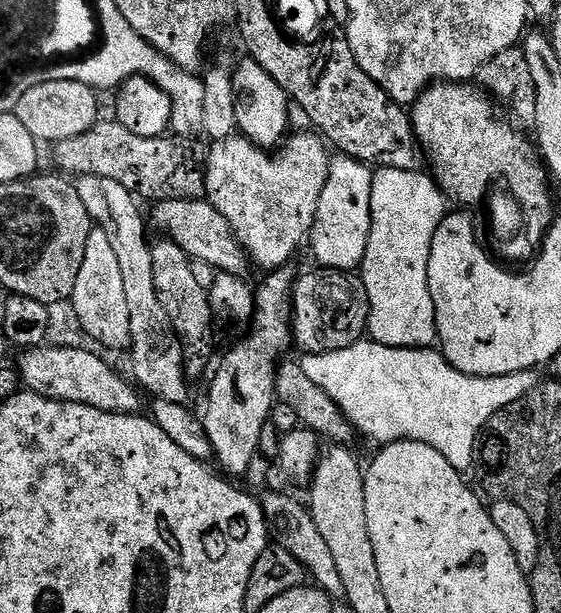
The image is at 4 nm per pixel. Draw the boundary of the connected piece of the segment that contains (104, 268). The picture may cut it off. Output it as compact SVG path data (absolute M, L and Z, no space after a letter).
M97 227L91 228L88 235L88 247L84 251L84 264L80 266L80 275L76 275L76 287L72 298L74 313L82 324L82 329L94 341L99 341L106 349L129 350L130 316L128 298L124 292L124 282L120 263L112 251L112 242L108 235Z

